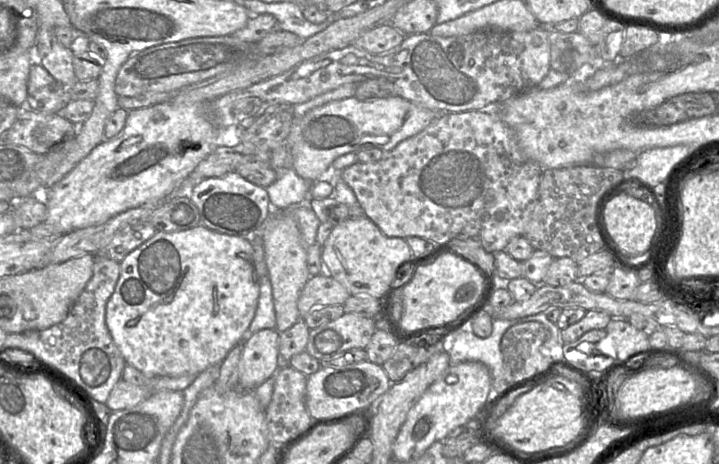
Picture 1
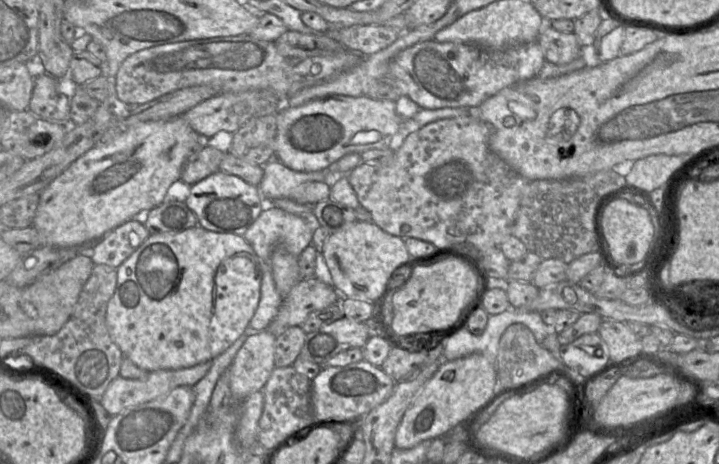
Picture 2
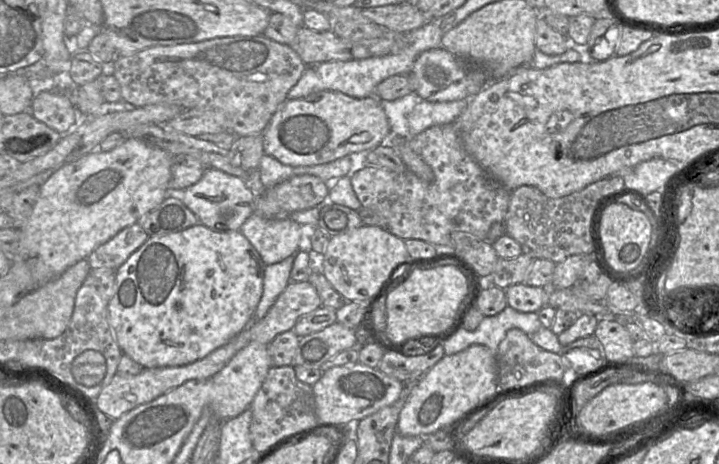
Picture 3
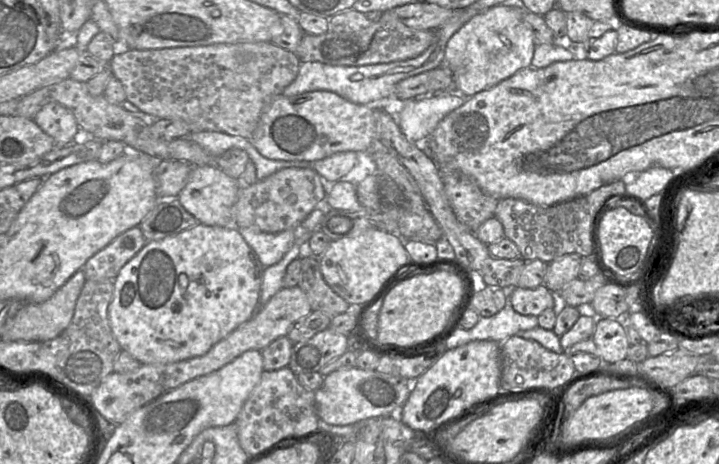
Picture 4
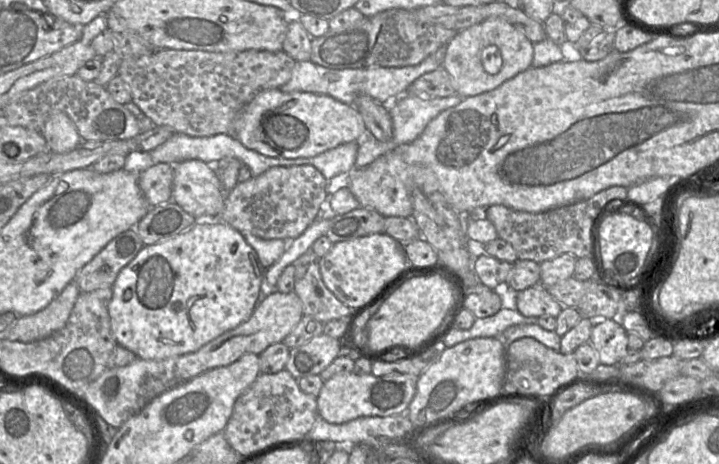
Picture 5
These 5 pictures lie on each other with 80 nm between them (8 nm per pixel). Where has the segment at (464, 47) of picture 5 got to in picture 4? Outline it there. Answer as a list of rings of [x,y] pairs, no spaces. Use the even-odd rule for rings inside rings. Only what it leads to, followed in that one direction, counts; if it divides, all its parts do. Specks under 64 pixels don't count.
[[[516,1],[493,6],[469,20],[449,39],[445,49],[445,63],[453,75],[454,91],[469,98],[511,77],[521,69],[531,67],[535,50],[534,35],[523,20],[524,8]]]

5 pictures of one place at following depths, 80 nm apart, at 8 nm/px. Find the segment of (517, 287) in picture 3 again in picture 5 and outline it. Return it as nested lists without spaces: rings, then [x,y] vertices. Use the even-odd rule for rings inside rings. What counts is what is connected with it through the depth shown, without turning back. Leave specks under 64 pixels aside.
[[[540,282],[518,291],[516,295],[516,308],[526,317],[550,315],[556,318],[563,307]]]

